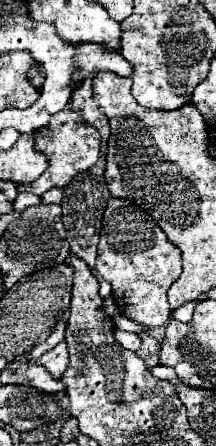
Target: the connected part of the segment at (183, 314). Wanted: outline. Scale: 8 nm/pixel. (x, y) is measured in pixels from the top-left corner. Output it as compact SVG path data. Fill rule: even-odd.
M197 300L185 302L185 304L183 304L183 306L179 306L177 310L173 310L171 318L177 318L179 322L187 322L187 320L191 320L191 316L193 316L193 310L195 310L195 306L197 306L197 304L199 304Z

